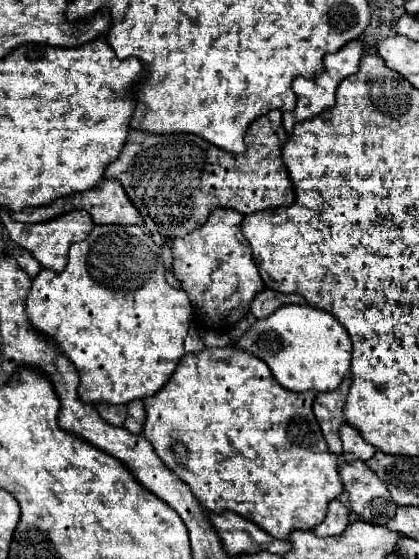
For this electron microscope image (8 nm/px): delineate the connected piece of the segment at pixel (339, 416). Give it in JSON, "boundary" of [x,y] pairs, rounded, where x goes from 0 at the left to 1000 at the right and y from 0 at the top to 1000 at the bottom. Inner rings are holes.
{"boundary":[[[826,671],[816,689],[802,699],[788,703],[759,703],[749,714],[749,742],[764,757],[764,767],[773,775],[773,785],[783,792],[783,803],[802,814],[816,810],[816,789],[807,782],[811,764],[826,757],[821,750],[821,721],[831,710],[840,674]]]}

